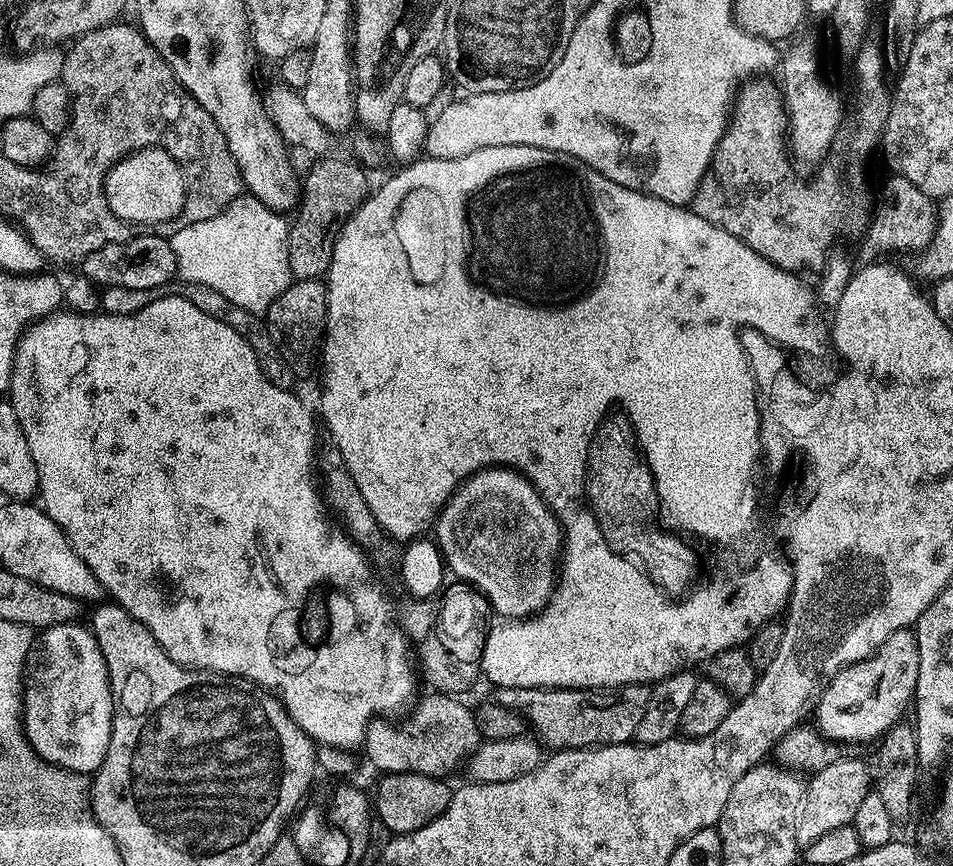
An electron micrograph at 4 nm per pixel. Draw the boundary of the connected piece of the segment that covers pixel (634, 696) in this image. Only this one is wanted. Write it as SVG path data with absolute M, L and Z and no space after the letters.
M623 684L621 688L496 688L494 694L495 703L524 715L534 732L536 730L535 735L552 750L629 743L639 733L646 706L652 697L646 684Z

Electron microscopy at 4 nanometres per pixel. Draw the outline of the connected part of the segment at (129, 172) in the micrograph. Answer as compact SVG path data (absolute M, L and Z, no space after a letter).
M143 148L112 165L104 183L104 193L110 210L114 210L114 214L127 224L155 226L158 222L172 220L184 211L189 187L180 163L165 148Z

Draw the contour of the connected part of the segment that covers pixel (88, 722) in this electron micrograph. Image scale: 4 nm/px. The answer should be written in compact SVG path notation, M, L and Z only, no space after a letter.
M80 622L71 624L55 624L49 628L43 629L33 639L32 648L28 651L28 662L24 665L24 735L27 736L30 746L38 755L47 762L59 768L65 768L71 772L83 772L85 774L95 774L102 766L106 758L106 750L110 746L110 734L112 733L112 683L108 681L108 671L106 670L106 658L102 658L102 650L98 642L92 637L91 631L84 628Z

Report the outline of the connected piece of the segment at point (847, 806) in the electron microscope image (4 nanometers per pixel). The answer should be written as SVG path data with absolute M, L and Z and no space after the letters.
M835 760L830 766L815 773L807 781L804 790L804 805L800 807L796 818L796 843L801 849L808 848L814 838L822 838L826 830L835 830L837 826L846 826L858 814L858 805L870 790L868 768L860 760Z

